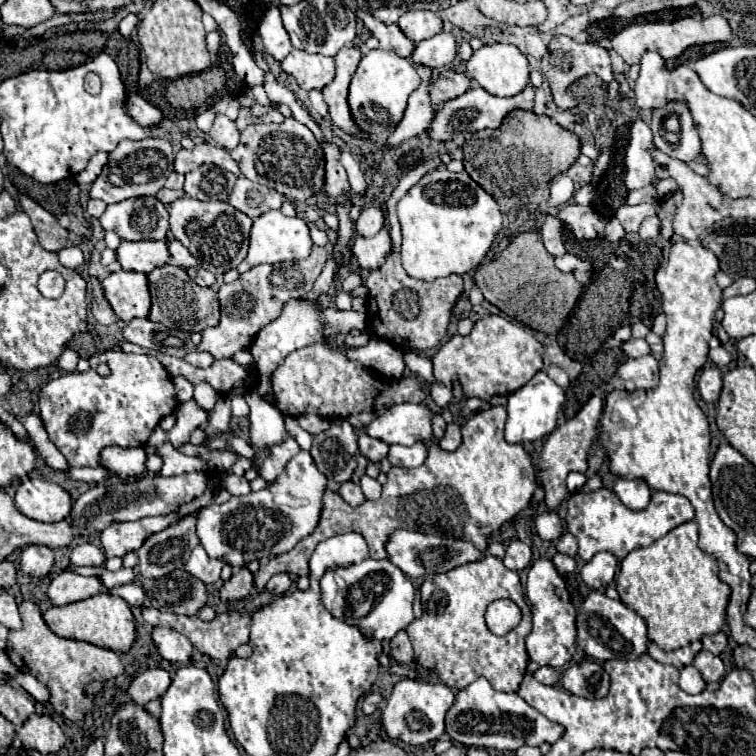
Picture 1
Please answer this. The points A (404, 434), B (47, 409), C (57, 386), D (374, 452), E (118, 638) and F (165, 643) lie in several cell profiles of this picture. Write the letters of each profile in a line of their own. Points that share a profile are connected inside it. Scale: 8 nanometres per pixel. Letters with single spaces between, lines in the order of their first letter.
A
B C
D
E
F

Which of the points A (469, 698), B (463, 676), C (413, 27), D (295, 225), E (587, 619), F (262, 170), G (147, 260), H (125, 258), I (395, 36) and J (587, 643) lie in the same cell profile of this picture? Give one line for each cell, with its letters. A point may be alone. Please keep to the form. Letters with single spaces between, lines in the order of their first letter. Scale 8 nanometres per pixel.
A
B
C
D
E J
F
G H
I

